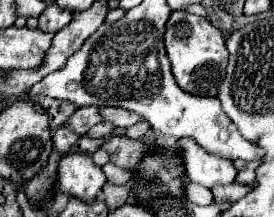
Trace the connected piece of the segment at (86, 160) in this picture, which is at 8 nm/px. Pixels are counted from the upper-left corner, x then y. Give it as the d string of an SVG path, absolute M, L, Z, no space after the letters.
M73 151L65 153L59 161L57 169L59 189L71 197L79 197L83 201L91 201L97 197L101 187L105 185L105 175L101 167L97 167L89 153Z

